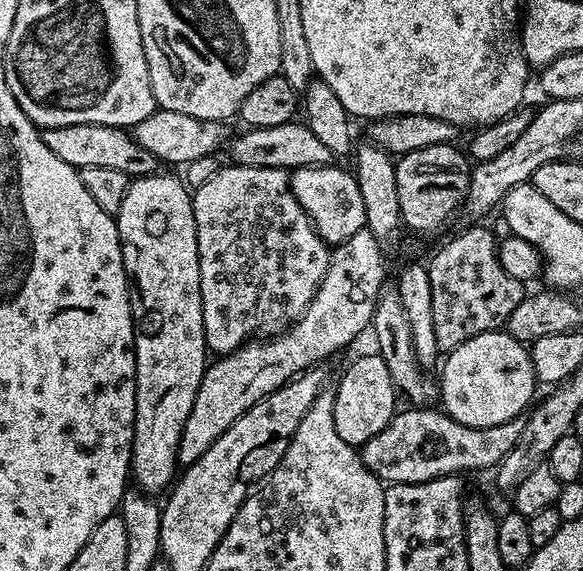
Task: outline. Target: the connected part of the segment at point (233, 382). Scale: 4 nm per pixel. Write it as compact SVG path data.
M360 231L352 234L348 242L337 245L333 249L330 257L330 265L308 306L308 310L303 314L296 324L291 324L285 332L280 332L276 336L269 338L255 338L242 344L231 352L229 356L215 359L207 367L204 378L200 382L200 390L196 390L196 402L192 402L192 414L188 414L188 422L184 422L184 434L180 436L180 446L178 447L178 463L182 466L194 464L224 430L236 422L236 418L243 416L256 402L260 402L266 396L271 396L280 386L284 386L289 380L299 376L301 372L308 368L321 365L322 360L337 354L341 348L346 348L362 331L371 327L374 319L374 307L378 305L378 297L384 291L382 283L386 280L386 256L383 245L373 233Z

